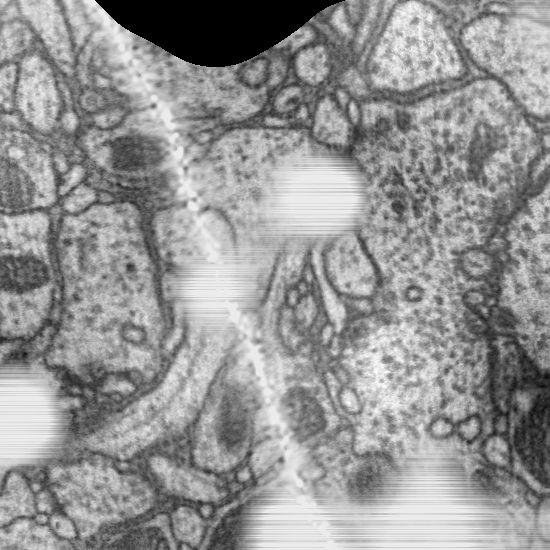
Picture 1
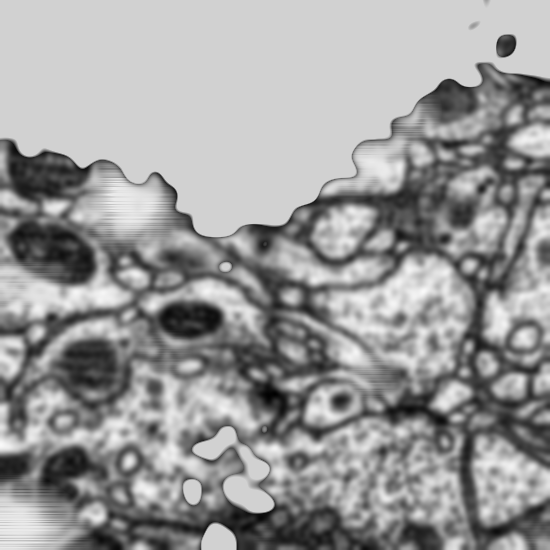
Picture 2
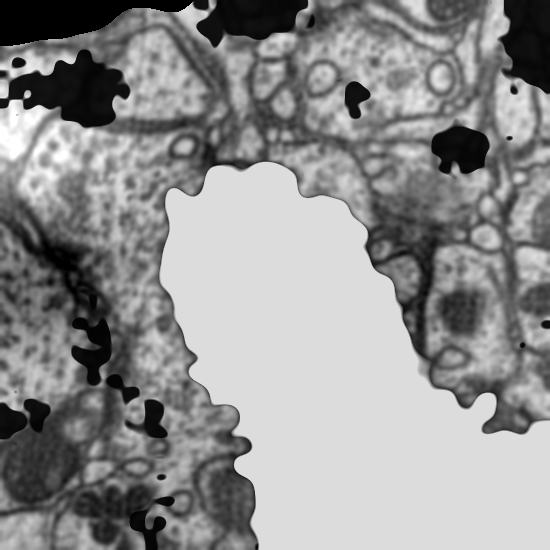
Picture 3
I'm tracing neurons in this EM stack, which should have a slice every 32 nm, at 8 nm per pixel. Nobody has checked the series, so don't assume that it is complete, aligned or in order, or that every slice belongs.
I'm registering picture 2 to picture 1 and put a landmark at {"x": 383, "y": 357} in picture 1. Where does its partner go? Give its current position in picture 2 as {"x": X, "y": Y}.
{"x": 231, "y": 418}

